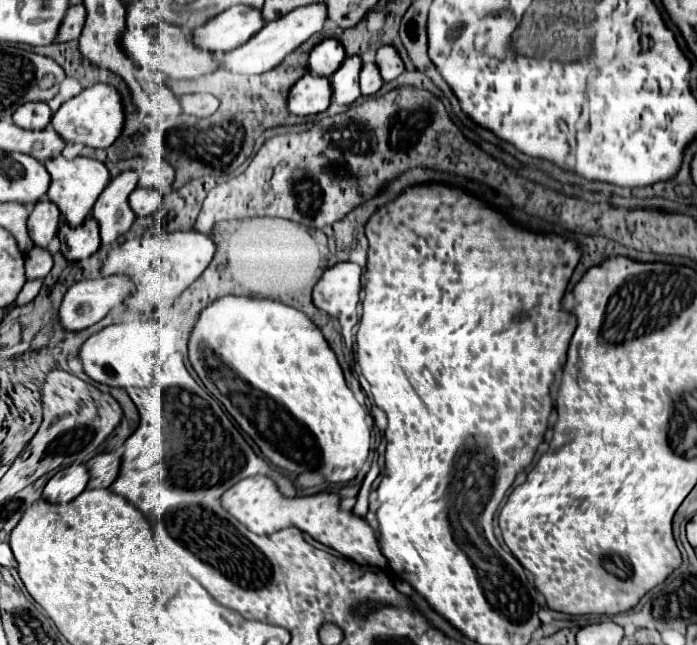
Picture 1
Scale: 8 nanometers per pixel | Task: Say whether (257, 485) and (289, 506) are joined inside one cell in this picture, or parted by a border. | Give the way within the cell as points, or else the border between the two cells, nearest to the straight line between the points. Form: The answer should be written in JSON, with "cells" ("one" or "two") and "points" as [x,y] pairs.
{"cells":"one","points":[[259,494]]}

